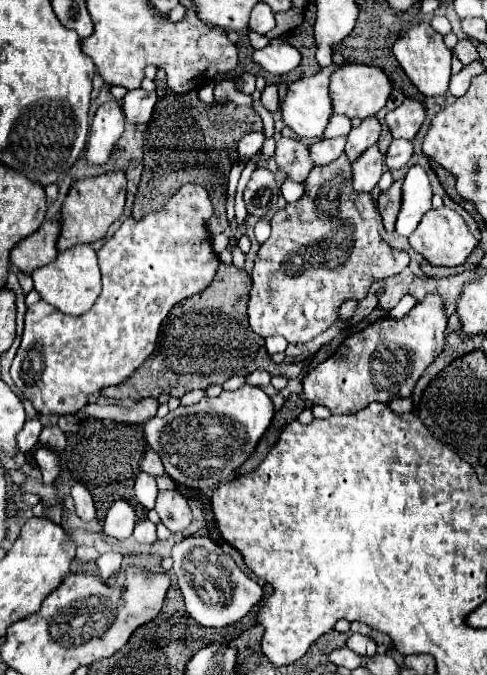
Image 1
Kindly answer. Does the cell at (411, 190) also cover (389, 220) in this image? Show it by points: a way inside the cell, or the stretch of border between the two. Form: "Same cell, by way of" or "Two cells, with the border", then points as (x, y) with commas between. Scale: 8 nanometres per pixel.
Two cells, with the border (395, 231), (396, 219), (398, 218), (398, 213), (400, 212), (401, 207), (403, 179)

